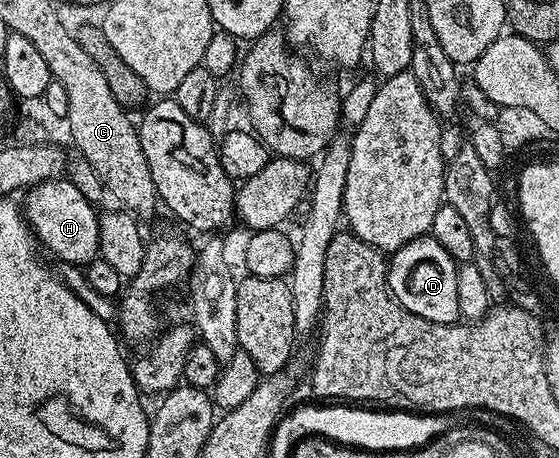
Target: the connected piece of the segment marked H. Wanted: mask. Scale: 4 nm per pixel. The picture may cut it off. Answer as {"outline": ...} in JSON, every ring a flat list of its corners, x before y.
{"outline":[[69,177,53,178,51,182,42,182,38,186,31,186,25,191,24,213,26,221,30,224,35,238,43,247,46,246,62,262,70,266,85,268,90,262,99,257,98,245,100,244,100,217,95,203,90,202,70,182]]}

